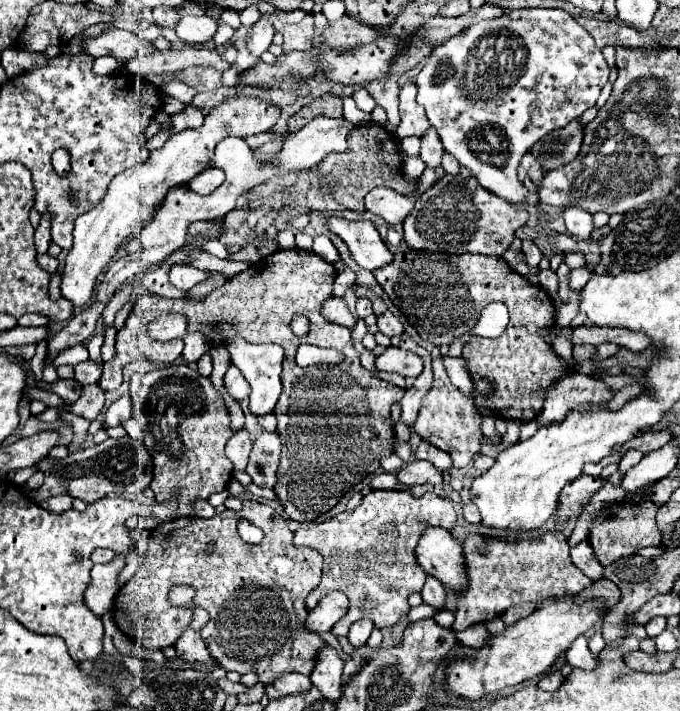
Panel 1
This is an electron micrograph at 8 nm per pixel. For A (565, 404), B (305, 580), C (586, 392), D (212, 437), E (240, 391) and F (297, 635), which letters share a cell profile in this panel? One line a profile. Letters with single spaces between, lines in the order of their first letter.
A C
B F
D
E

